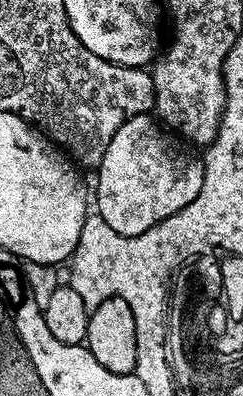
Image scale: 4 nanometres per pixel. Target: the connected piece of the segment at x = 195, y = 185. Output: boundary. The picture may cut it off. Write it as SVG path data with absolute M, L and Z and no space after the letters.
M151 116L132 117L122 123L122 127L114 131L114 139L110 139L106 155L102 155L102 163L95 174L94 209L100 212L97 213L99 220L105 221L120 237L137 237L147 229L153 229L162 219L182 211L182 207L194 203L194 199L198 199L198 191L202 191L204 162L191 151L181 138L161 127Z

